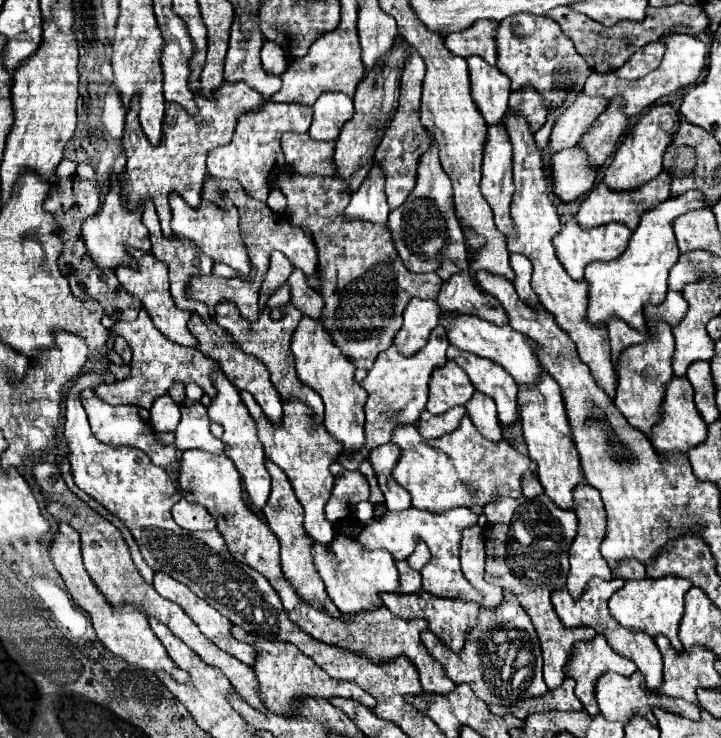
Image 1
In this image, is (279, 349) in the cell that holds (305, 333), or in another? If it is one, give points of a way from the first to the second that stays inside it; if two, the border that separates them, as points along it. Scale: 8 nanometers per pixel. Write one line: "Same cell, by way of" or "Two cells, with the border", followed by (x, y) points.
Two cells, with the border (303, 316), (291, 340), (295, 370), (298, 379), (310, 389), (316, 391), (322, 398), (325, 407), (324, 416)

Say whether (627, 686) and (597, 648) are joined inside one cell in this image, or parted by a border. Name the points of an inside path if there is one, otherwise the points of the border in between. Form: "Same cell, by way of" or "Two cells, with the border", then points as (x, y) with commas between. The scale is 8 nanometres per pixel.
Two cells, with the border (599, 714), (598, 702), (595, 696), (598, 679), (604, 673), (614, 672), (630, 676), (637, 670)

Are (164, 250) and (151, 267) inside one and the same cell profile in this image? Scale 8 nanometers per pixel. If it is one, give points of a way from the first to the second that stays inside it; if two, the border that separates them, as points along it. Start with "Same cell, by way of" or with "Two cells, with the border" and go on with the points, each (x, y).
Two cells, with the border (151, 252), (158, 261), (166, 262), (168, 266), (170, 293), (176, 307), (193, 314)

